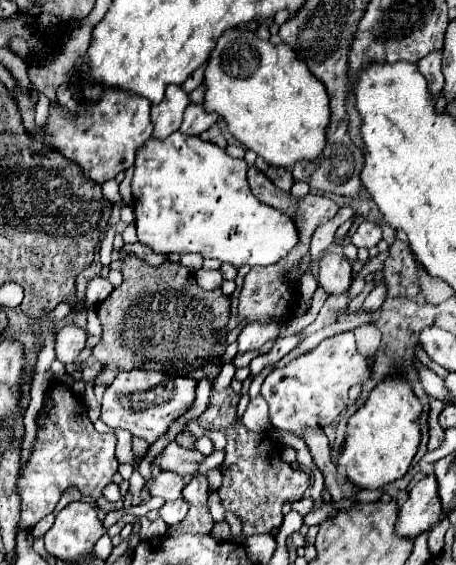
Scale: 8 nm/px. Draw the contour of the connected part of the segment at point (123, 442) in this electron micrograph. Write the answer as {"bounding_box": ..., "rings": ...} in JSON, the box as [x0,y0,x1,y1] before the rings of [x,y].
{"bounding_box":[114,430,146,466],"rings":[[[114,430],[114,434],[116,434],[116,438],[118,438],[118,444],[116,444],[118,464],[132,464],[132,466],[134,466],[136,458],[146,458],[146,454],[144,454],[144,456],[134,454],[130,432],[126,432],[126,430]]]}

